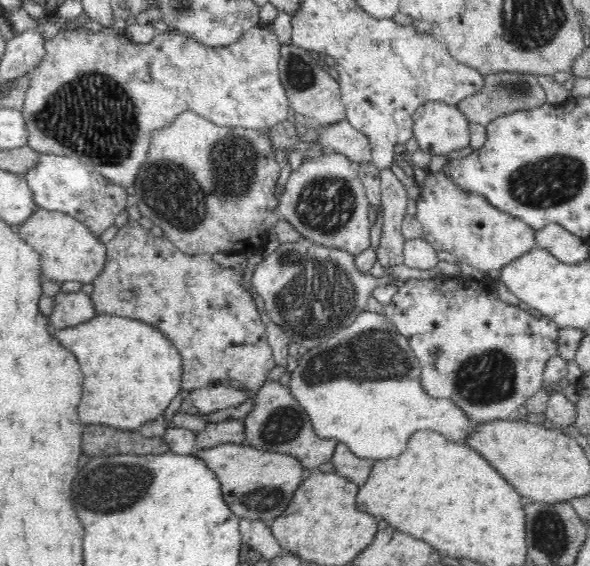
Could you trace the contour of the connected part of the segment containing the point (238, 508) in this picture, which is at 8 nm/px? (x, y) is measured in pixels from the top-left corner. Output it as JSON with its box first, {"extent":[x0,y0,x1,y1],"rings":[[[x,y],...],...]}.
{"extent":[194,444,308,522],"rings":[[[222,444],[198,450],[194,455],[216,475],[221,484],[221,496],[234,515],[248,520],[270,522],[287,507],[297,485],[308,474],[292,456],[256,450],[247,445]]]}

